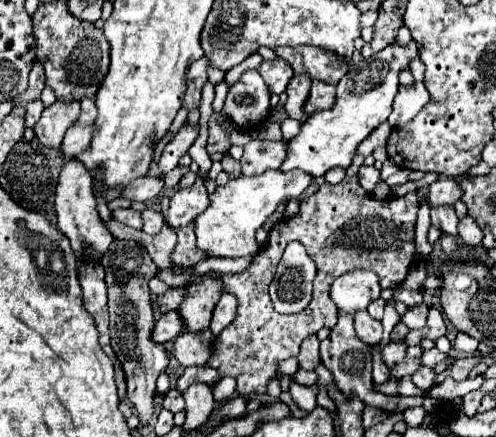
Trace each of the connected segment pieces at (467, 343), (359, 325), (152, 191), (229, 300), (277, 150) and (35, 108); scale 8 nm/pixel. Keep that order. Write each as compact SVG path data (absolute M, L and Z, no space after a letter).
M457 334L457 338L455 338L455 342L453 342L453 348L457 350L457 352L475 352L477 350L477 340L475 338L471 338L471 336L467 336L467 334Z
M365 310L355 312L353 320L355 320L355 332L357 332L359 340L363 340L369 346L375 346L381 342L381 322L379 320L371 318Z
M143 176L133 180L127 188L123 188L123 196L129 200L151 200L155 198L159 192L163 190L163 178L151 178L151 176Z
M221 294L215 310L213 310L213 318L211 318L211 326L209 330L213 332L213 336L217 336L225 326L229 326L235 318L235 312L237 312L237 302L235 302L235 296L231 294Z
M253 140L245 146L245 156L241 160L243 176L263 174L267 168L279 168L285 160L287 142L267 142L267 140Z
M33 100L31 104L27 104L27 108L25 108L25 124L33 128L33 124L39 120L41 112L43 112L43 104L41 104L41 100Z

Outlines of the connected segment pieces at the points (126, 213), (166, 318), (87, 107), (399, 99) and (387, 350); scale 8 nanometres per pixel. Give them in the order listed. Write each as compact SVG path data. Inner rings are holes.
M123 208L123 210L115 210L113 212L113 218L127 224L127 226L133 226L133 228L141 228L143 220L141 220L141 212L133 210L133 208Z
M171 310L155 322L151 338L155 340L155 344L165 344L169 340L175 340L181 332L183 332L183 320L177 310Z
M83 98L79 120L67 130L67 136L63 138L63 144L61 144L61 150L65 156L77 156L85 148L89 148L91 126L93 126L95 116L97 116L97 108L95 108L93 98Z
M413 82L411 86L399 86L399 92L395 96L395 104L393 104L393 112L389 116L389 124L391 126L399 126L399 124L407 124L409 120L413 120L419 110L429 102L429 92L423 86L423 82Z
M389 342L383 346L383 360L387 362L387 366L393 366L397 360L403 360L403 352L405 352L407 344L405 342Z

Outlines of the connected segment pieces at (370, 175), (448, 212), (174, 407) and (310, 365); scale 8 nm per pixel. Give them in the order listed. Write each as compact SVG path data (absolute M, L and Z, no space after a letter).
M361 166L361 168L359 168L359 184L361 184L367 192L371 192L379 180L381 180L381 178L379 178L379 170L377 170L375 166Z
M429 202L429 208L431 208L431 222L435 226L439 226L443 232L451 234L451 236L457 236L457 214L453 210L453 206L439 206L435 208L435 204Z
M169 390L165 396L163 396L163 408L171 410L173 414L175 412L183 412L185 410L185 402L183 402L183 396L179 390Z
M309 336L307 340L303 340L301 352L299 352L297 360L299 360L299 366L301 366L303 370L315 370L315 366L321 362L317 336Z

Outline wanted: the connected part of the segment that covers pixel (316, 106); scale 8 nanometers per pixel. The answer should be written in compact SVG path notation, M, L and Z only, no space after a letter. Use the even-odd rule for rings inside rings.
M313 80L307 104L303 106L305 114L313 114L317 110L331 108L335 102L335 84L321 84L319 80Z

